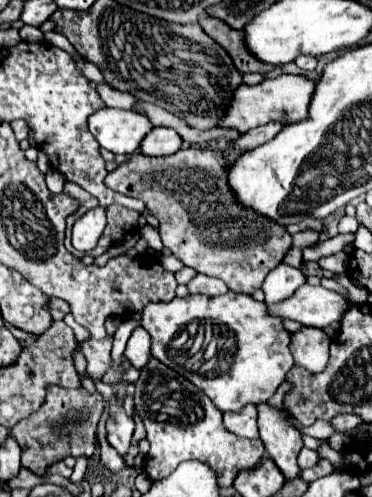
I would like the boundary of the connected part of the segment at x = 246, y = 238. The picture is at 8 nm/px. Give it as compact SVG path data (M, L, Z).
M187 148L163 158L133 156L127 164L107 174L105 184L147 204L147 210L159 220L165 248L185 266L221 278L233 292L253 294L261 288L269 270L285 258L291 248L291 234L275 220L241 206L229 188L227 172L225 152Z

